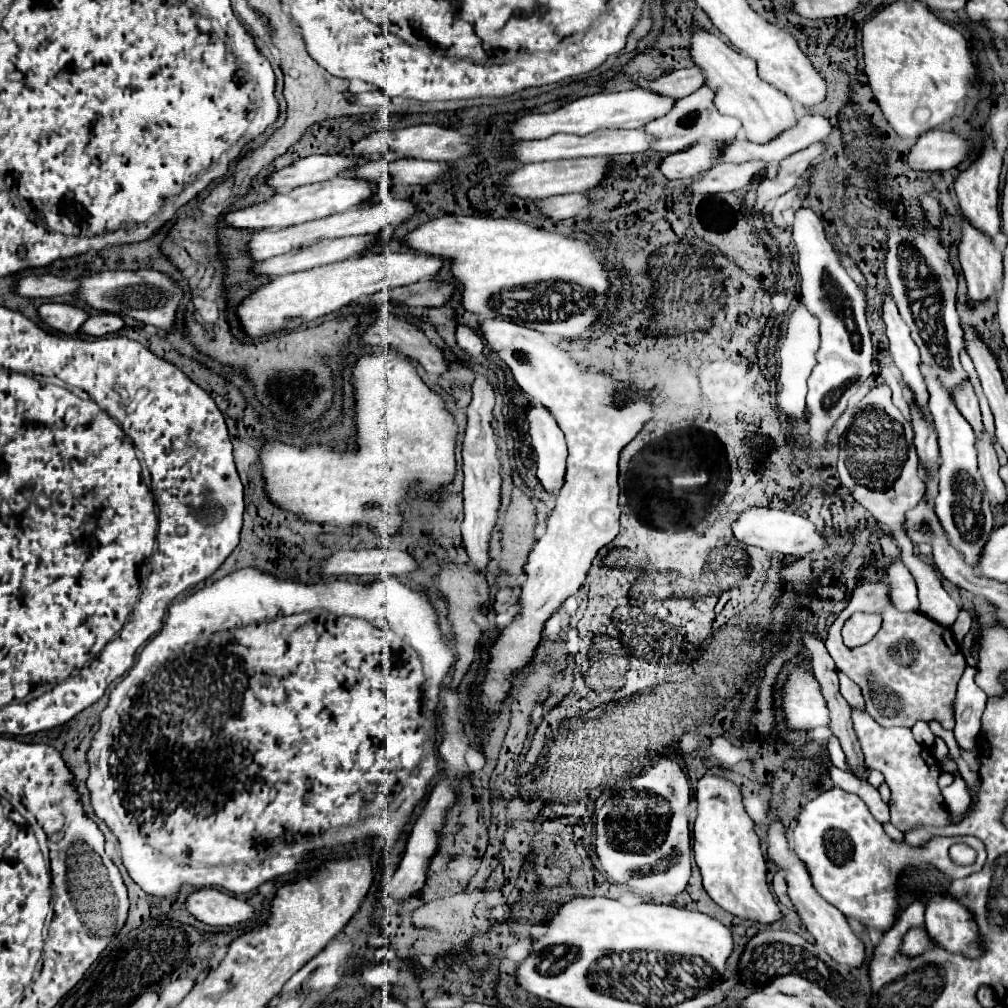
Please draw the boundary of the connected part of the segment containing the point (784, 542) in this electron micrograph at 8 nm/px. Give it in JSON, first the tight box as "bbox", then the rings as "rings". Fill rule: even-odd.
{"bbox":[731,506,825,556],"rings":[[[751,506],[733,518],[731,530],[735,540],[747,546],[757,546],[767,552],[777,552],[785,556],[803,556],[805,552],[817,552],[825,546],[825,540],[817,534],[817,528],[807,518],[793,514],[789,510]]]}

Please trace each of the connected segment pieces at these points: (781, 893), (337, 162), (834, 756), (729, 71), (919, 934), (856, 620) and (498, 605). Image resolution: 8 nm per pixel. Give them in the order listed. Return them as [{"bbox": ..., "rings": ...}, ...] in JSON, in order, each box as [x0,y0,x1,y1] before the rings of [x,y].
[{"bbox":[771,872,791,908],"rings":[[[777,872],[777,874],[773,876],[773,880],[771,880],[771,886],[773,886],[773,892],[775,892],[775,896],[779,898],[779,902],[781,902],[783,906],[791,908],[791,900],[789,900],[789,896],[787,896],[787,884],[785,884],[783,874]]]},{"bbox":[265,154,355,192],"rings":[[[343,154],[309,156],[309,158],[293,162],[291,166],[285,166],[281,170],[271,172],[265,182],[275,192],[293,190],[297,186],[305,186],[305,184],[313,184],[313,182],[323,182],[323,180],[331,180],[335,176],[341,176],[353,164],[355,164],[355,158],[345,158]]]},{"bbox":[827,736,853,773],"rings":[[[832,736],[827,741],[827,749],[829,751],[830,759],[834,766],[848,773],[853,773],[846,763],[845,754],[840,746],[839,740],[835,736]]]},{"bbox":[689,22,797,142],"rings":[[[691,22],[691,44],[689,44],[691,62],[701,70],[705,78],[705,86],[713,90],[713,104],[721,114],[735,116],[743,124],[743,132],[747,140],[751,142],[767,142],[775,138],[775,134],[781,134],[787,126],[793,126],[797,122],[797,116],[793,112],[791,100],[779,92],[769,82],[763,82],[757,76],[755,60],[749,56],[743,56],[741,52],[727,46],[715,32],[709,32],[699,22]]]},{"bbox":[899,926,935,958],"rings":[[[915,926],[905,932],[901,946],[899,946],[899,954],[907,956],[907,958],[917,958],[933,948],[935,948],[935,942],[931,942],[927,930],[923,926]]]},{"bbox":[842,613,881,648],"rings":[[[859,613],[852,615],[842,628],[842,637],[847,647],[853,648],[871,640],[881,628],[879,614]]]},{"bbox":[493,588,519,614],"rings":[[[501,588],[497,594],[495,594],[495,602],[493,602],[493,610],[497,614],[505,612],[509,606],[513,606],[517,602],[517,594],[519,590],[513,590],[513,588]]]}]

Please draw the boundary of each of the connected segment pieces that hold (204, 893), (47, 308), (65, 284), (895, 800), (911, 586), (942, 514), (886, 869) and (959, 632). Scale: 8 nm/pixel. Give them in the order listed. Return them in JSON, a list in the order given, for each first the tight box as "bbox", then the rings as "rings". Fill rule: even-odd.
[{"bbox":[185,888,253,926],"rings":[[[197,888],[185,898],[185,908],[211,926],[233,926],[251,920],[253,908],[239,896],[217,888]]]},{"bbox":[37,304,87,334],"rings":[[[43,304],[37,308],[39,318],[53,330],[63,334],[75,334],[87,320],[87,314],[69,304]]]},{"bbox":[15,274,77,298],"rings":[[[29,274],[17,280],[15,294],[23,298],[53,298],[75,292],[77,282],[53,274]]]},{"bbox":[851,708,953,832],"rings":[[[851,708],[851,718],[867,766],[879,770],[885,776],[887,786],[891,788],[891,800],[889,800],[891,822],[901,832],[909,830],[917,822],[925,822],[933,826],[951,824],[953,818],[947,812],[943,796],[939,794],[939,786],[937,786],[937,778],[941,774],[939,762],[929,750],[925,750],[919,742],[915,742],[911,730],[903,726],[883,728],[877,722],[873,722],[865,710],[857,710],[857,708]]]},{"bbox":[879,558,919,612],"rings":[[[895,558],[887,564],[885,576],[879,582],[887,582],[887,600],[901,612],[919,612],[919,598],[915,578],[901,558]]]},{"bbox":[919,364,993,566],"rings":[[[919,364],[925,384],[929,390],[929,402],[927,410],[931,412],[937,436],[939,436],[939,448],[941,448],[941,466],[939,466],[939,492],[935,496],[935,512],[939,514],[939,520],[943,522],[943,528],[947,530],[947,536],[951,538],[951,544],[963,552],[967,562],[975,566],[979,558],[979,550],[983,550],[989,534],[993,532],[993,512],[989,506],[989,498],[985,494],[985,486],[981,480],[981,474],[977,470],[977,458],[975,458],[975,432],[971,424],[959,414],[955,408],[955,402],[947,388],[935,378],[931,366]]]},{"bbox":[793,786,987,930],"rings":[[[839,786],[819,794],[799,814],[793,832],[795,854],[807,862],[809,874],[819,888],[819,894],[837,906],[845,916],[853,916],[863,924],[877,930],[889,930],[895,922],[897,896],[899,896],[899,874],[905,868],[917,868],[921,864],[933,864],[951,878],[965,878],[979,872],[987,852],[975,836],[933,836],[921,846],[911,846],[905,840],[897,842],[889,838],[883,826],[871,816],[867,804]],[[965,842],[977,852],[977,860],[969,866],[959,866],[949,858],[949,846]]]},{"bbox":[951,610,975,642],"rings":[[[961,610],[959,612],[959,618],[955,620],[955,624],[951,626],[951,630],[953,630],[953,634],[957,636],[957,642],[961,642],[963,640],[963,636],[971,630],[971,626],[975,624],[975,616],[971,614],[971,612],[967,612],[967,610]]]}]

